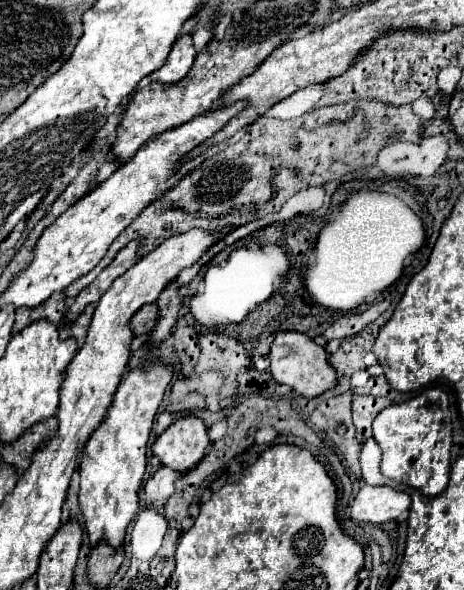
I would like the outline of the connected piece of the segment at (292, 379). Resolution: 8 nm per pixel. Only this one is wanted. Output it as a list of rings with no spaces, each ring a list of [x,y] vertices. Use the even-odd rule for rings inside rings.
[[[300,332],[276,334],[276,340],[270,350],[270,374],[278,384],[290,386],[296,394],[304,398],[316,398],[324,394],[326,390],[332,390],[338,386],[336,370],[330,366],[324,348]]]

